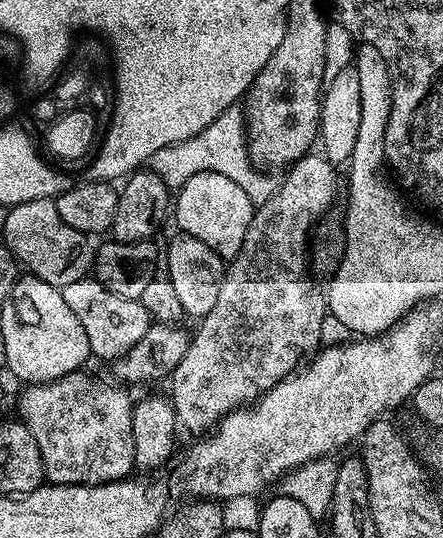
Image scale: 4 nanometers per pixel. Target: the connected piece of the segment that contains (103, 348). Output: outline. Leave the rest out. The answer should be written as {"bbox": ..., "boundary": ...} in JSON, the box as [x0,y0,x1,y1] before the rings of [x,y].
{"bbox":[61,275,152,363],"boundary":[[[87,275],[76,279],[76,283],[68,283],[61,286],[64,295],[64,303],[76,314],[76,319],[80,319],[80,324],[84,327],[84,335],[88,335],[90,352],[95,358],[103,357],[107,363],[113,363],[119,357],[123,357],[136,343],[140,343],[144,331],[152,323],[152,318],[141,301],[132,299],[120,299],[112,295],[112,291],[105,289],[93,276]]]}

